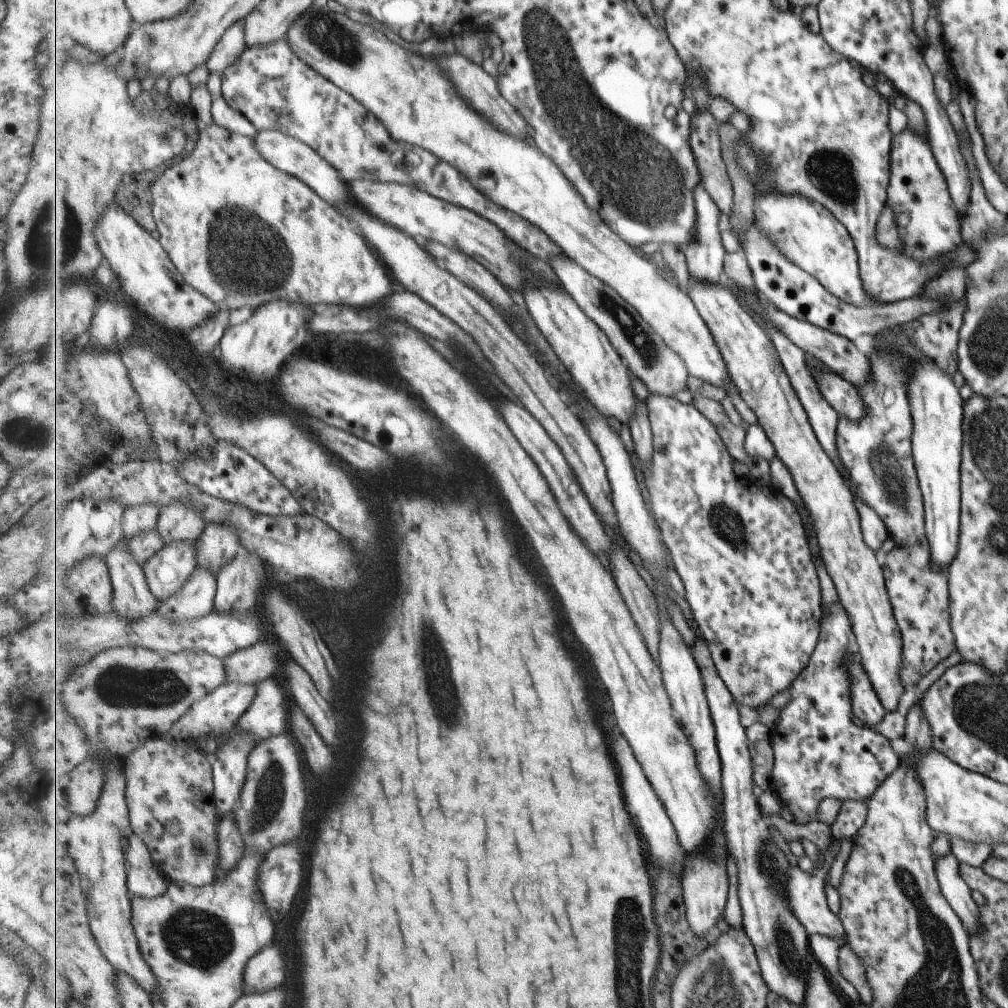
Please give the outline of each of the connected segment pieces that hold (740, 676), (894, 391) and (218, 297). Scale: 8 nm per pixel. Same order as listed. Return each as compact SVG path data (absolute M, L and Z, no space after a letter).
M652 395L648 400L648 405L655 434L655 455L653 468L648 473L644 471L645 480L651 495L653 512L662 529L665 543L671 551L675 568L684 582L686 599L693 610L702 634L709 642L720 674L730 687L737 704L755 709L770 705L778 694L789 690L792 684L798 680L798 676L801 676L802 672L805 672L809 667L818 643L818 634L820 634L820 630L818 630L820 628L820 614L822 614L820 584L818 584L818 576L814 570L813 552L810 548L809 533L805 522L803 522L796 504L773 485L760 486L752 476L741 477L736 474L736 470L734 470L735 458L732 458L730 450L726 448L724 439L720 438L720 431L697 406L686 404L676 397L661 397L660 395Z
M884 348L882 352L874 352L870 357L872 362L872 382L856 387L860 400L864 402L866 416L860 422L849 421L846 416L839 416L836 428L836 446L838 456L844 462L842 466L848 470L848 486L854 486L858 496L874 508L889 533L889 537L898 544L888 551L882 573L885 577L886 589L890 604L892 604L894 619L902 634L902 684L911 688L940 662L946 660L955 651L954 636L950 630L950 612L948 612L949 568L934 568L930 564L930 550L925 532L925 516L923 498L919 488L916 468L911 450L910 434L912 433L912 418L906 396L906 372L902 362L896 356L890 356Z
M212 124L201 132L201 140L192 155L177 160L165 169L153 185L153 204L160 233L159 240L162 245L168 250L186 281L199 292L214 300L214 303L219 307L242 308L242 306L251 306L255 310L264 306L266 302L288 300L288 302L298 303L298 300L300 300L306 305L344 304L344 306L368 308L368 304L376 306L376 304L384 302L386 296L392 294L394 284L392 284L392 278L388 274L388 268L384 266L382 260L378 260L378 254L374 252L374 248L358 232L352 230L350 220L345 214L333 204L330 204L313 188L310 188L309 184L277 168L270 160L266 160L266 156L262 156L261 149L258 148L258 142L253 137L231 132L230 128L224 128L220 124Z

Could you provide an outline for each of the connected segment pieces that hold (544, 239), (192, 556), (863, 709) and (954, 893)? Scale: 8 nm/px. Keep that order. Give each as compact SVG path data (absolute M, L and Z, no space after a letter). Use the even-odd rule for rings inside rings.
M290 36L266 46L247 47L240 60L226 70L223 94L230 106L246 114L260 132L278 130L312 145L350 183L358 178L368 178L420 186L420 190L430 192L432 196L486 216L514 242L550 264L555 257L565 254L565 250L538 225L500 204L496 206L494 200L490 200L486 194L480 194L468 176L464 180L464 174L452 164L432 156L432 152L424 148L406 142L398 144L386 125L365 104L360 104L350 92L306 64L294 50Z
M176 542L167 544L145 565L152 593L160 605L186 587L186 580L196 572L199 562L196 542Z
M857 657L850 662L850 669L853 678L853 690L851 691L853 698L851 701L853 702L854 713L868 726L874 726L884 718L886 712Z
M946 854L942 858L938 858L935 862L936 877L940 886L942 895L948 900L950 907L956 912L956 916L960 918L962 925L966 928L968 936L976 936L984 926L980 922L980 908L972 899L971 889L966 885L966 882L960 876L960 863L954 854Z

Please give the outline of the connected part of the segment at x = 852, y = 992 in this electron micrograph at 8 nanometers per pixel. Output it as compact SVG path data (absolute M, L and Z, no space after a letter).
M815 933L811 936L811 946L814 952L815 960L829 975L831 981L838 982L843 992L853 1001L860 1004L860 995L857 993L854 986L843 978L840 974L838 953L846 943L838 938L830 938L830 936L822 936Z

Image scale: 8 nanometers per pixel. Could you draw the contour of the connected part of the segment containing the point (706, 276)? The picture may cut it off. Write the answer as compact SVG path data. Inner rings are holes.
M703 182L695 191L696 203L698 203L698 236L692 244L685 250L685 257L690 267L692 277L697 281L705 281L706 284L720 285L722 276L725 275L725 263L729 254L724 248L722 241L722 230L720 230L720 214L722 214L719 204L712 198L711 192L703 185Z

